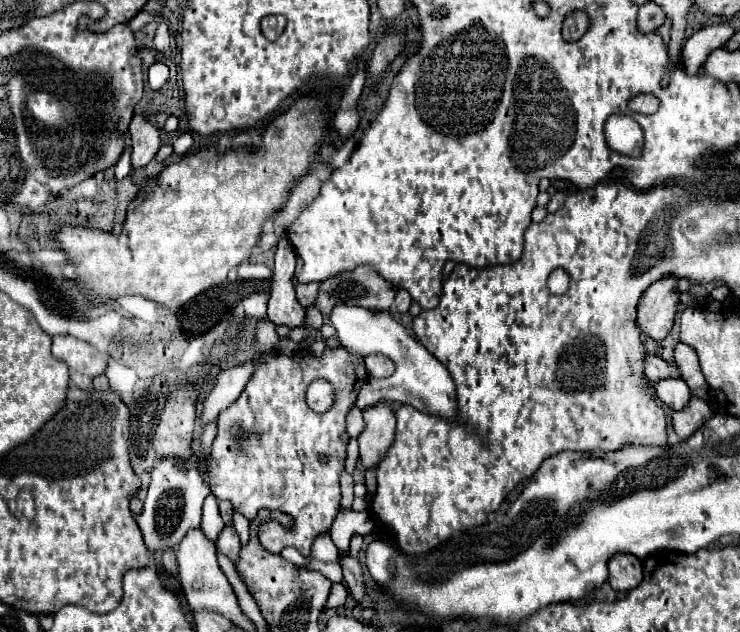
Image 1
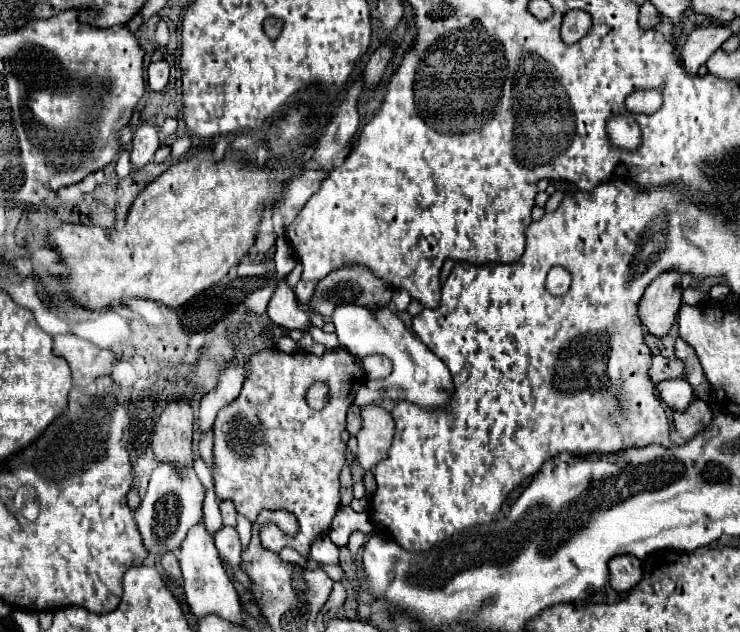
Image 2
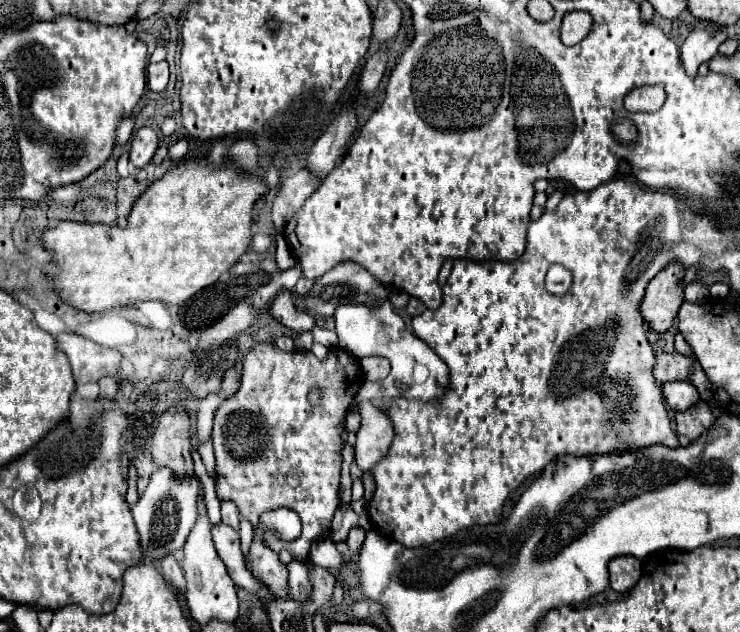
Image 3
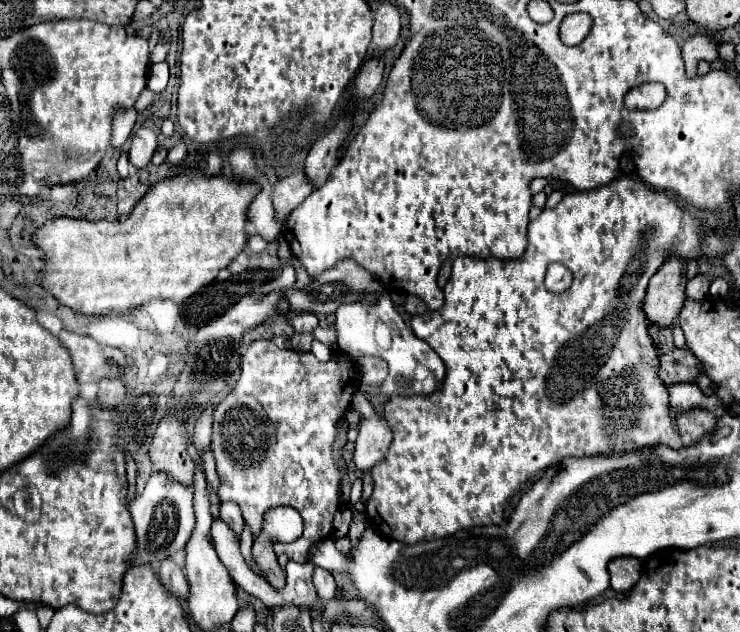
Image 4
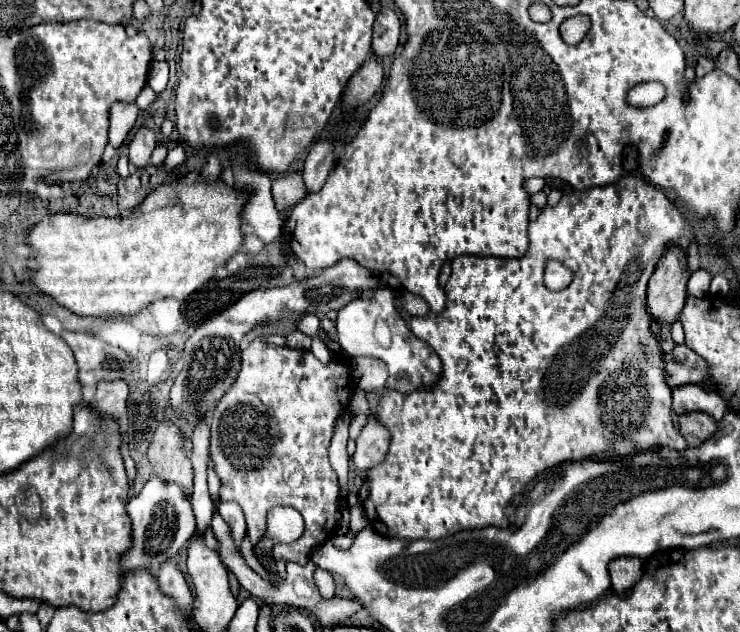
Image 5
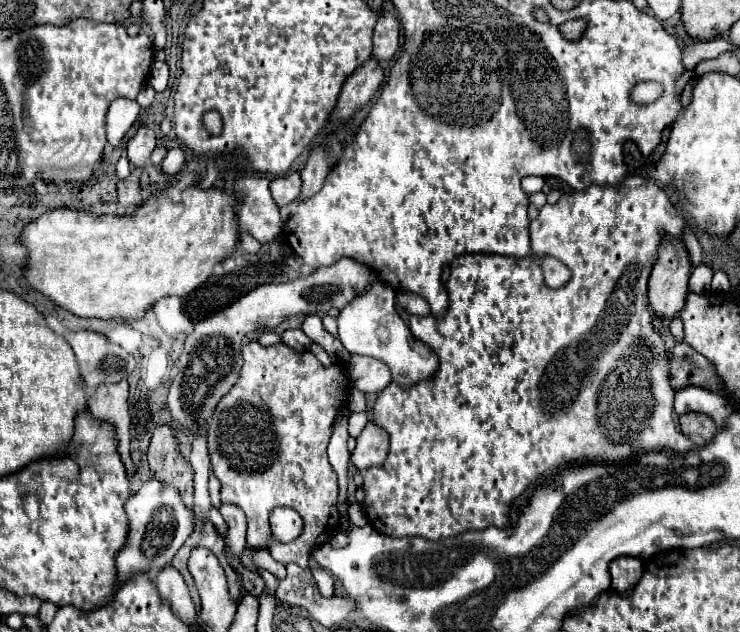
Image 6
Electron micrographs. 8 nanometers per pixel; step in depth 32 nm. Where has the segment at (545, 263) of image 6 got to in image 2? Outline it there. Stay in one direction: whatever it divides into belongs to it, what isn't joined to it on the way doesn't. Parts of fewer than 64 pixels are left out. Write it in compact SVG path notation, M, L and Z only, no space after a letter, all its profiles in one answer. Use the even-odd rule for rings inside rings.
M552 268L548 274L548 292L564 294L570 288L570 274L564 268Z

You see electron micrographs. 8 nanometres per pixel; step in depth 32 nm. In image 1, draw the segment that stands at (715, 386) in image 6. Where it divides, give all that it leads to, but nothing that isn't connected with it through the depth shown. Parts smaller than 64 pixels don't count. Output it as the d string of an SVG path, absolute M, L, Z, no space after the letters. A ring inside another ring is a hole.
M648 354L646 356L646 366L644 366L644 376L650 382L656 382L656 380L662 380L662 378L678 378L680 372L678 372L678 368L676 368L674 362L668 364L660 356Z

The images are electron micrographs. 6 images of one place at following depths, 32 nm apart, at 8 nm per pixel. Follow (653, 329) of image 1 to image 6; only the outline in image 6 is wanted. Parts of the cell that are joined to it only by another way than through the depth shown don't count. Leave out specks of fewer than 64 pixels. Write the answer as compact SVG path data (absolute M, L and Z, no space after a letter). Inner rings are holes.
M674 238L664 240L648 280L648 302L656 316L666 320L678 316L686 304L690 272L692 266L684 244Z

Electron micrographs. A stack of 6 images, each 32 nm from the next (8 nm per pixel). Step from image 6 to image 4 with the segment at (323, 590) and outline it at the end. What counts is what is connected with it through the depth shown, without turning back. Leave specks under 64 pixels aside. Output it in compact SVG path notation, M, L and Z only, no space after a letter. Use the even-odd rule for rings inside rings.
M314 568L312 580L314 580L314 584L316 584L316 594L320 596L320 600L316 600L316 604L326 604L328 600L334 598L336 582L334 582L334 576L332 576L328 570Z

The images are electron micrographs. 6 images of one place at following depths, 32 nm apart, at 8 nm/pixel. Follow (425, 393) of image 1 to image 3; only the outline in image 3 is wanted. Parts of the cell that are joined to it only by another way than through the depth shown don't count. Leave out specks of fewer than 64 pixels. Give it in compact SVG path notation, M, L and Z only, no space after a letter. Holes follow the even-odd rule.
M386 300L376 308L364 304L344 304L334 312L338 346L348 354L374 354L384 356L392 364L392 372L388 378L376 384L364 384L356 400L376 400L376 398L410 398L420 402L432 402L444 398L448 388L448 366L428 348L428 344L420 342L404 324L404 320L392 310L392 304Z

